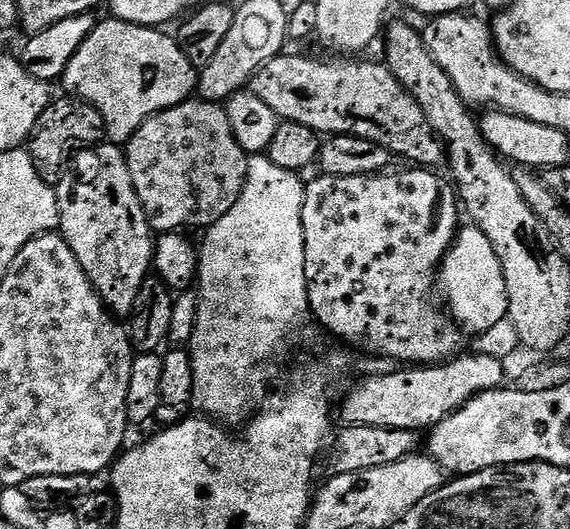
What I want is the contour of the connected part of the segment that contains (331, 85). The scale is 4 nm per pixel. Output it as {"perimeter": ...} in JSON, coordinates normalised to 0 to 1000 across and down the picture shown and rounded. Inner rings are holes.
{"perimeter":[[[505,106],[474,110],[442,147],[439,172],[479,204],[493,229],[514,227],[544,238],[563,253],[595,253],[649,261],[663,276],[677,276],[696,297],[711,295],[730,314],[765,314],[782,295],[782,272],[744,214],[742,200],[702,159],[679,119],[658,121],[653,113],[560,113],[554,106]]]}

